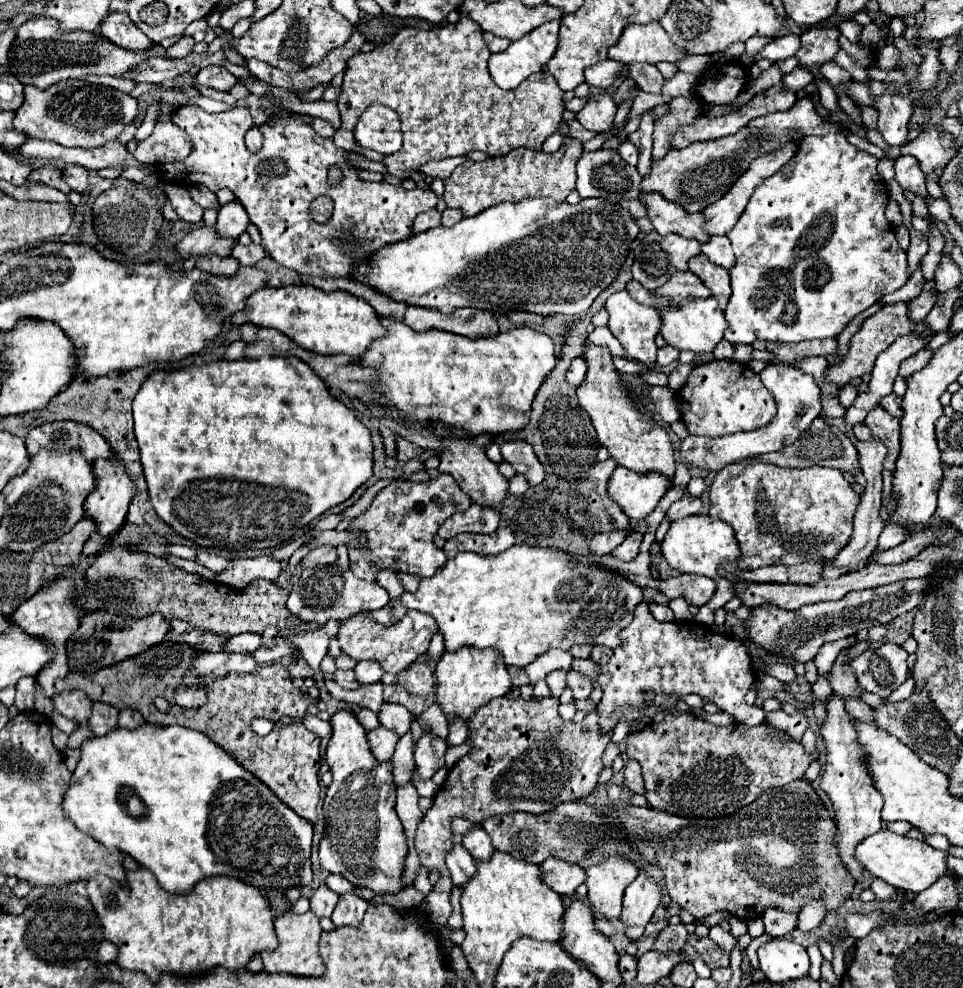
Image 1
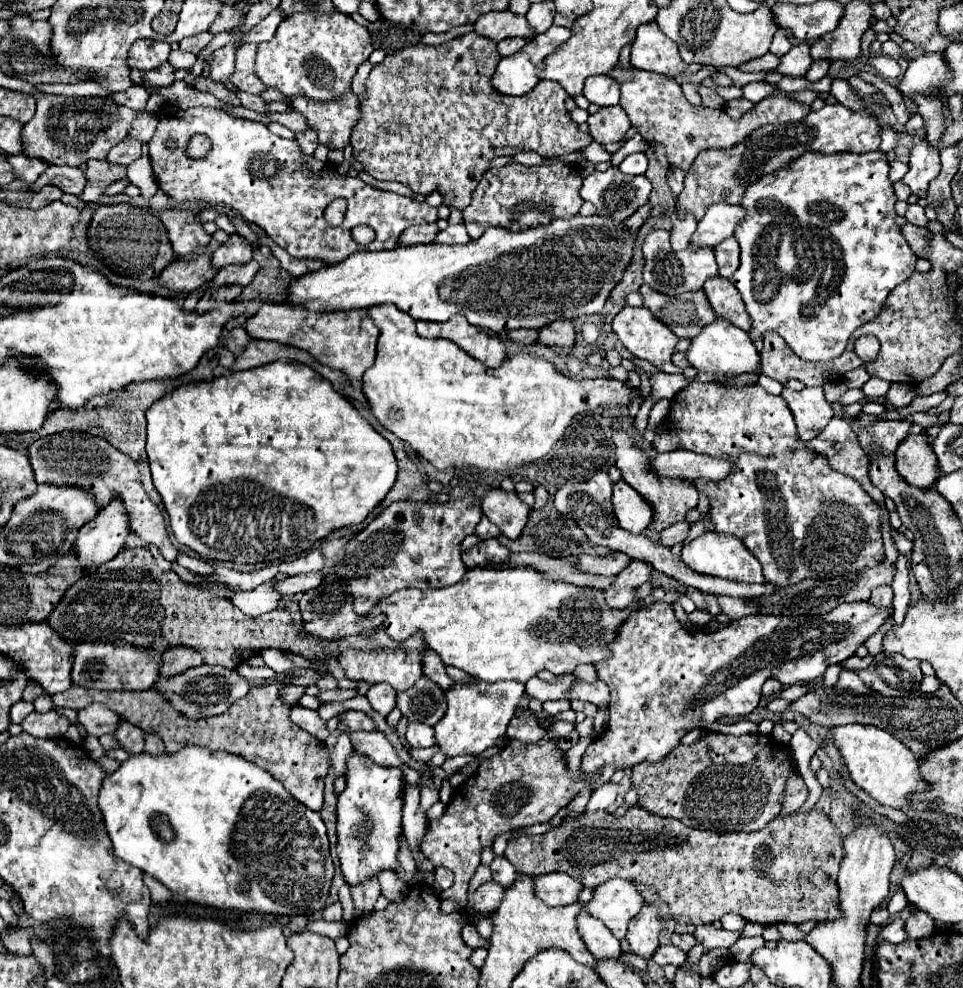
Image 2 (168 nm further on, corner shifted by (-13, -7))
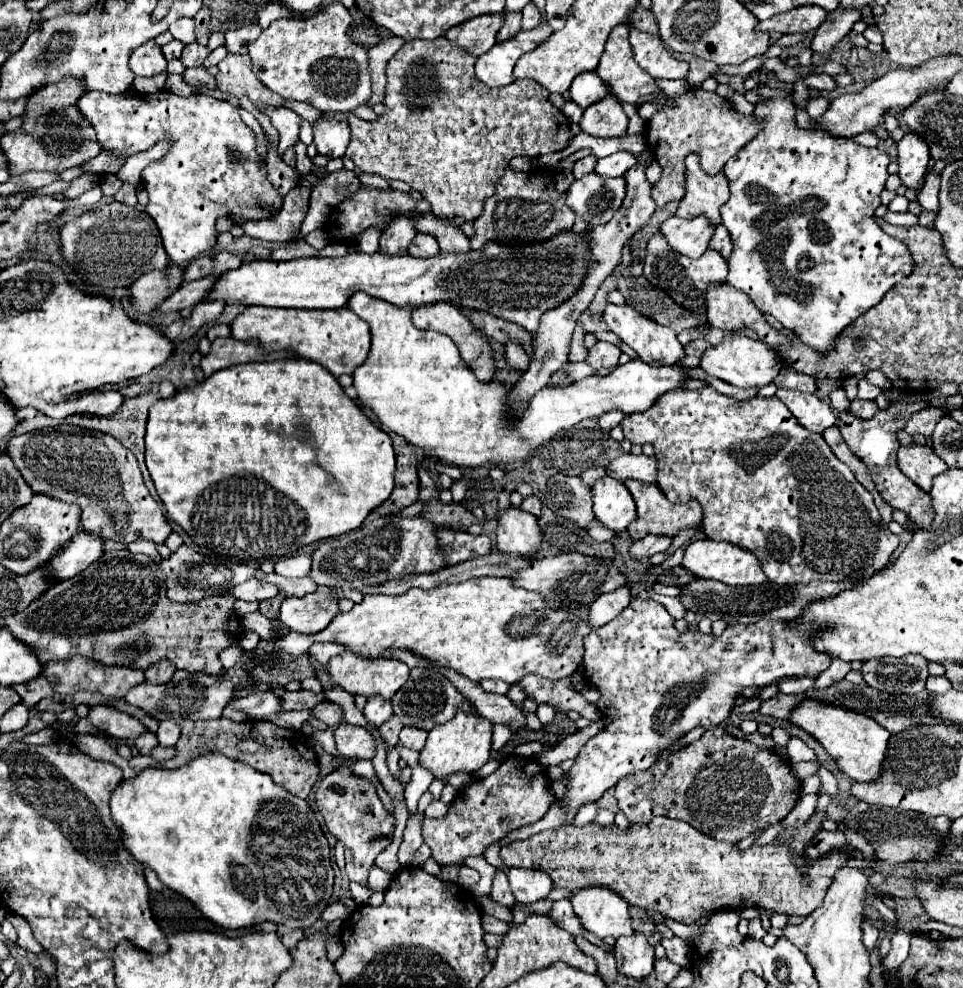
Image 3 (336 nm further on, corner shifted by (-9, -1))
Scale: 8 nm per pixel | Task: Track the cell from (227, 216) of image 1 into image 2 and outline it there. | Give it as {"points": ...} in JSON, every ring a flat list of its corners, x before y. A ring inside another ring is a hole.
{"points":[[231,235,227,243,223,243,211,257,211,265,215,269,223,269,227,265,239,265,239,263,249,263,253,255,253,247,245,243,241,235]]}

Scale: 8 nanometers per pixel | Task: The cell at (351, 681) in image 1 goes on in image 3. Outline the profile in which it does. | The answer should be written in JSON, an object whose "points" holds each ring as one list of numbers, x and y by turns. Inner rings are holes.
{"points":[[301,689,297,693,285,693,283,701,285,701,285,709,291,711,291,709,315,709,319,703,327,699,325,699,325,693,313,693,313,691]]}

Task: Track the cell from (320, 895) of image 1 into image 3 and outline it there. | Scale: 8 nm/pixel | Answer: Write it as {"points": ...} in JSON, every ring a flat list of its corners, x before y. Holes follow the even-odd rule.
{"points":[[331,903,331,905,327,905,327,909,323,911,321,919,323,919,325,923,331,923,331,921,335,921,335,919,345,919,347,915,349,915,349,911,347,911,341,903]]}

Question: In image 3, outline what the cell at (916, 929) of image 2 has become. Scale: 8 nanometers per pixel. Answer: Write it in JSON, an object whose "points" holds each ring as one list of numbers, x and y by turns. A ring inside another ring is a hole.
{"points":[[901,927,895,929,893,939,891,939,891,951,889,951,889,955,881,961,887,971,899,969,899,965,909,957,909,941,911,941,911,937,913,937,911,931,901,929]]}

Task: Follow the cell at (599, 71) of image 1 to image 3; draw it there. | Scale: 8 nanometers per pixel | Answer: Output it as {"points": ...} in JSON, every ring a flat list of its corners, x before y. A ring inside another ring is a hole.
{"points":[[587,71,587,73,581,73,579,77,575,77,575,81,571,83,571,99,581,105,583,109,587,109,589,105,597,103,599,99,611,95,609,87,599,81,599,75,595,71]]}

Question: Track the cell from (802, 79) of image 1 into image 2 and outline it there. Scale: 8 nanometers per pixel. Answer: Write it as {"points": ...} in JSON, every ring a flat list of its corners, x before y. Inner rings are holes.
{"points":[[829,59,813,61,813,65,811,65,809,73,807,73,807,79,809,79,809,81,819,81,821,77,825,77,825,75,827,75,827,69,829,69,829,65,831,65,831,61,829,61]]}

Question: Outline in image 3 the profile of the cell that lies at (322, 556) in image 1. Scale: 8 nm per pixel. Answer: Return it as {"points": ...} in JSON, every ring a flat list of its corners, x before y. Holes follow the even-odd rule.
{"points":[[249,579,235,589,231,589,231,595,243,601,263,601,263,599,273,599,277,597,277,587,271,583,265,583,261,579]]}

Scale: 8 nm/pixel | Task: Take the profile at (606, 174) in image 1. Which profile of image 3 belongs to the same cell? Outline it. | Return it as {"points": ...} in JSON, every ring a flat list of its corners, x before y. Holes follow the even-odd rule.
{"points":[[593,171,571,183,565,201,577,215,585,217,585,221,595,227,613,219,625,193,627,187,623,177,601,177]]}

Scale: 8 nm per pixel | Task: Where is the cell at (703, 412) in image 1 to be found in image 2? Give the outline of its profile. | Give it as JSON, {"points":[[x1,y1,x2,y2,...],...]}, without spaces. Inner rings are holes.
{"points":[[693,381,671,401,667,429,679,433,681,449,733,461,731,475,721,483,695,479,691,485,711,501,709,517,715,533,735,533,763,565,767,583,785,587,803,579,833,579,885,561,877,503,855,479,831,469,823,455,809,451,807,443,799,443,795,421,781,397,767,393,759,385,733,389,721,383]]}

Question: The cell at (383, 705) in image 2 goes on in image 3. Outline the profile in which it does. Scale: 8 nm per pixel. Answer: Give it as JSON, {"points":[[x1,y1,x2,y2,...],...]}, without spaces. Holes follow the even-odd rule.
{"points":[[371,695,367,699,367,705,363,709,363,715,369,723,373,725,383,725,391,715,393,715,393,707,391,707,391,701,385,699,385,697,379,697,379,695]]}

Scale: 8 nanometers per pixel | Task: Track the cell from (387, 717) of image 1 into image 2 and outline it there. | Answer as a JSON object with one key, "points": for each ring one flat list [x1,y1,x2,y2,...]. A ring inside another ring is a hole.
{"points":[[409,723,407,741,411,743,411,747,433,747,435,745,433,727,429,727,425,723]]}

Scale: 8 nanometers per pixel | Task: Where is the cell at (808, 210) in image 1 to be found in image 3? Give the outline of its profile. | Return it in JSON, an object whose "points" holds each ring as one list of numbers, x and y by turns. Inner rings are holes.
{"points":[[769,99,767,103,755,105,753,115,759,117,759,121,763,121,761,133,753,141,749,141,745,147,741,147,725,163,725,175,729,179,731,197,721,207,721,219,723,219,721,223,727,227,727,231,731,233,731,239,733,239,733,255,729,257,727,283,733,285,735,289,741,289,743,293,747,293,751,297,751,301,755,303,755,307,759,307,759,311,763,311,765,315,773,315,785,329,793,331,797,335,797,339,803,341,807,347,817,351,821,357,827,357,827,355,835,353,835,345,837,345,841,331,849,323,853,323,859,315,863,315,867,309,877,305,881,301,881,297,893,285,897,285,903,277,907,277,913,271,913,257,911,257,907,245,901,243,899,239,889,237,879,227,877,217,875,217,875,209,881,205,881,191,885,189,885,181,889,175,887,165,891,159,879,147,863,147,863,145,855,143,853,139,837,139,837,137,831,137,827,131,819,131,819,129,809,129,809,131,799,129,795,125,795,105,787,99]]}

